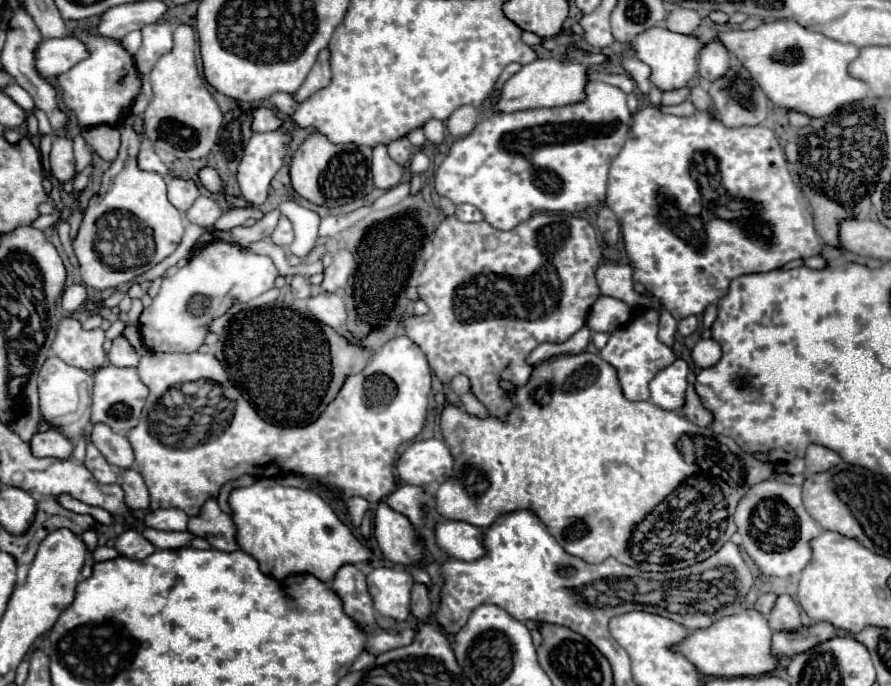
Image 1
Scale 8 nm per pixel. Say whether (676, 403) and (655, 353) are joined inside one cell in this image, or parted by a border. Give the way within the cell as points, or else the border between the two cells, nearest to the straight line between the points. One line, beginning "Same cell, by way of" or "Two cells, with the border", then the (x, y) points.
Two cells, with the border (649, 401), (650, 381), (655, 377), (655, 374), (657, 374), (659, 370), (666, 368), (667, 366), (669, 366), (669, 364), (672, 364), (676, 359)

